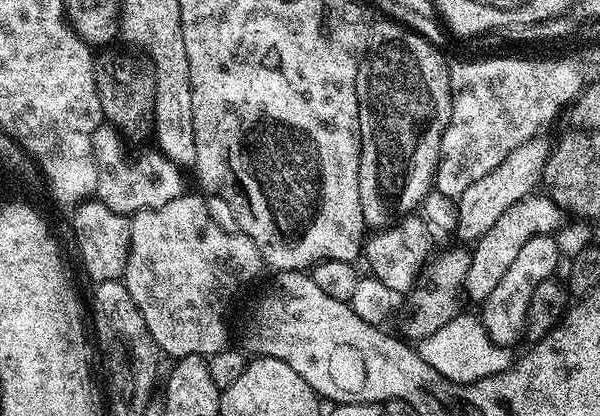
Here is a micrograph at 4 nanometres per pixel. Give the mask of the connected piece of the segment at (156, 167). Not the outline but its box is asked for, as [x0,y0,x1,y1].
[94,126,183,214]

